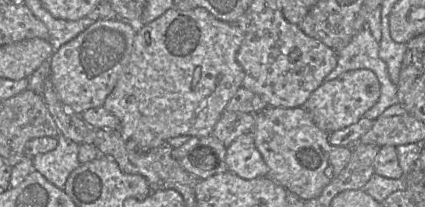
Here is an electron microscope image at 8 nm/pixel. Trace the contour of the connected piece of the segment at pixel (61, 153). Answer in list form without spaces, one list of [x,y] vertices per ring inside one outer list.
[[[60,135],[57,147],[33,158],[34,169],[50,183],[64,189],[70,174],[81,164],[78,159],[79,144]]]

